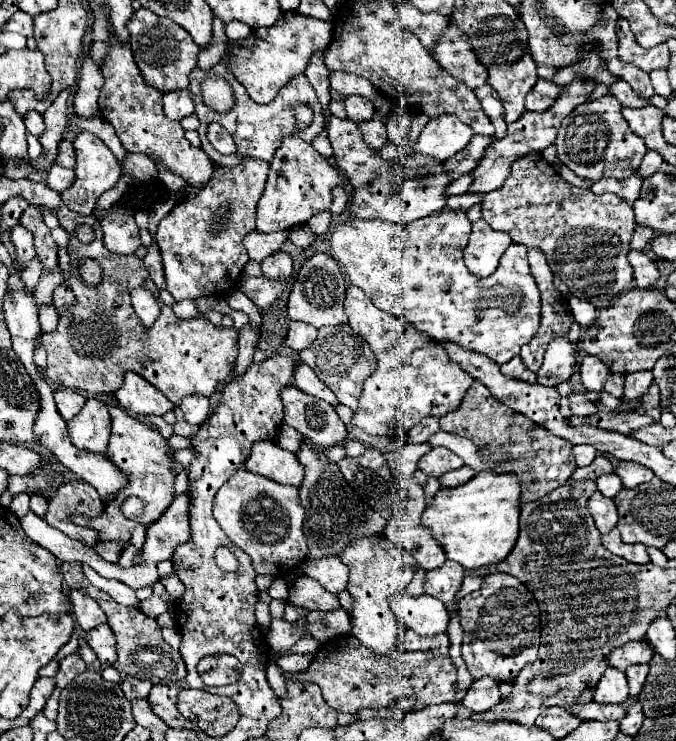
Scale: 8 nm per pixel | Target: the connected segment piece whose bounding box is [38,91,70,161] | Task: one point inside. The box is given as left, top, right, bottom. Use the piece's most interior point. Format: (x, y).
(56, 118)

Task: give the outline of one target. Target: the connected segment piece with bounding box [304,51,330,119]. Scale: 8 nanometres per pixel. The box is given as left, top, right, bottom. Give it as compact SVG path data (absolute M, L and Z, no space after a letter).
M320 51L320 55L316 55L314 59L312 59L312 63L310 63L310 67L304 71L304 75L308 77L308 81L312 83L312 87L316 89L316 93L318 93L318 99L320 99L320 103L322 103L322 107L324 107L324 115L326 115L326 119L330 117L330 111L328 111L328 103L330 103L330 83L328 83L328 75L330 75L330 71L326 69L326 65L322 63L322 51Z

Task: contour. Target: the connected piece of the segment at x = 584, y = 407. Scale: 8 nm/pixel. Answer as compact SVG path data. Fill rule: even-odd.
M570 395L570 409L578 417L590 417L598 411L596 405L592 401L588 401L584 395Z

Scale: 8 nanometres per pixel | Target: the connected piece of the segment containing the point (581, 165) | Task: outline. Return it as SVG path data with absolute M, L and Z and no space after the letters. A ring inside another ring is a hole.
M604 95L598 101L586 101L578 105L562 121L554 145L558 149L558 159L576 175L590 181L598 181L602 177L626 179L628 175L634 175L636 167L640 167L640 159L648 151L644 139L636 139L636 135L628 129L628 123L622 117L622 105L614 95ZM608 155L616 155L616 159L610 163Z

